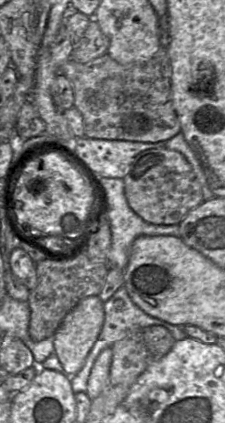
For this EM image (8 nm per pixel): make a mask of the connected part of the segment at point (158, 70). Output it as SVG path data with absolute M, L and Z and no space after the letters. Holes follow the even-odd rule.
M160 47L147 62L127 65L119 64L107 54L87 63L79 63L70 59L59 68L58 73L63 73L72 83L73 107L78 109L82 115L86 138L156 143L167 141L181 132L180 122L171 100L171 66L167 48ZM107 78L121 78L123 91L120 97L110 98L103 93L102 83Z

